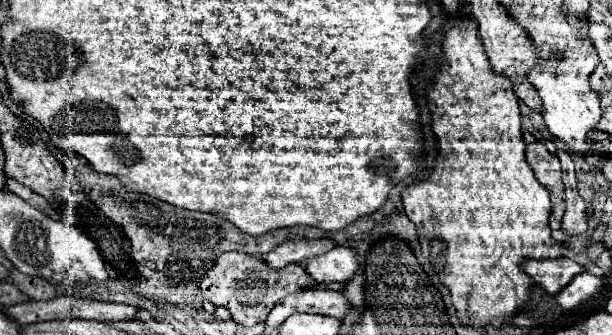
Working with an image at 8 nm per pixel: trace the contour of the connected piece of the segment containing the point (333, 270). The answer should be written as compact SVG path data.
M338 245L324 255L302 261L302 267L318 283L332 283L332 281L346 283L356 273L358 263L354 249Z

